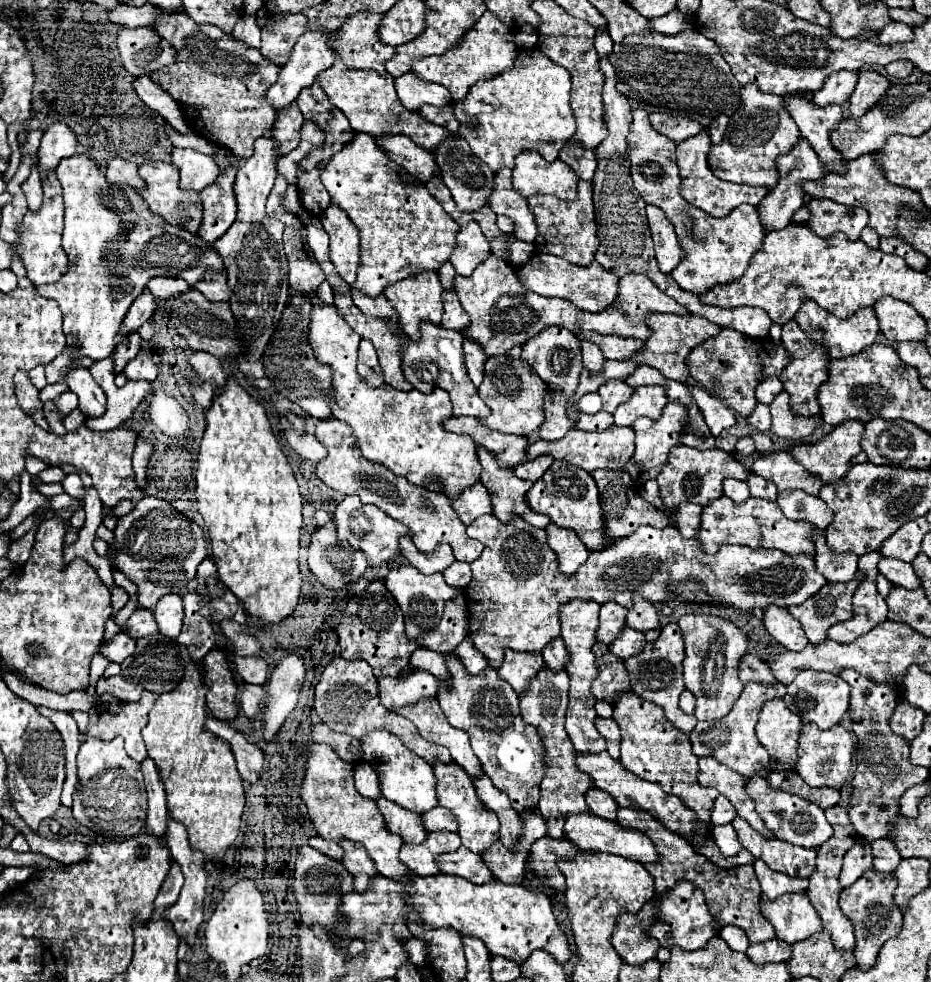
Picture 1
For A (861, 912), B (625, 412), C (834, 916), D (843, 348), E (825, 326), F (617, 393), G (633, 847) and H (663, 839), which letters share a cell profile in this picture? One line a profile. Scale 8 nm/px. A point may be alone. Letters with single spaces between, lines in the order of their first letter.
A
B
C
D E
F
G
H

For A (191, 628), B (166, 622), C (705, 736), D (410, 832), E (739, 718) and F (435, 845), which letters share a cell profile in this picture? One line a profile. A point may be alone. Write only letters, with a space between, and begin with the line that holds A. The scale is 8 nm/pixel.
A
B
C E
D
F

